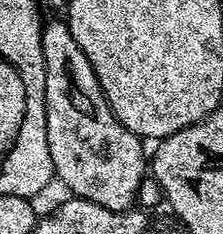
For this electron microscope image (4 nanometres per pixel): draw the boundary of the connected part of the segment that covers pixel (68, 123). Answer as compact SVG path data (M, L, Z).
M62 17L55 18L52 22L44 21L41 52L45 64L45 120L49 136L49 156L53 156L55 178L63 181L74 197L101 204L101 208L132 209L136 205L135 197L141 188L141 180L149 170L148 155L143 155L144 139L129 132L129 128L125 128L125 124L117 120L93 72L93 64L89 64L85 52L81 52L81 44L73 40L73 32L69 32Z

